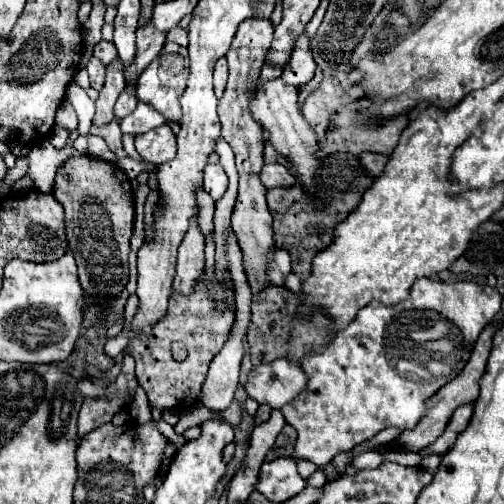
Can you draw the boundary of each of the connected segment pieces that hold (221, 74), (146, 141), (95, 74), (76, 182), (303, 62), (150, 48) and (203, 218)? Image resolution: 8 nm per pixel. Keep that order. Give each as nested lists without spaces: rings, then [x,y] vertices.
[[[220,58],[214,68],[214,92],[218,98],[226,88],[226,78],[228,78],[228,64],[226,64],[226,58]]]
[[[168,124],[136,136],[138,154],[150,164],[164,164],[176,156],[176,136]]]
[[[94,56],[90,58],[90,62],[88,62],[88,66],[86,66],[86,70],[88,70],[88,74],[90,74],[90,86],[94,88],[94,90],[100,90],[102,86],[104,86],[104,64],[102,62],[98,62]]]
[[[68,158],[54,178],[54,198],[66,210],[68,246],[80,270],[80,284],[88,300],[118,298],[128,284],[128,252],[134,222],[134,192],[126,174],[100,158]]]
[[[302,32],[298,36],[298,40],[294,42],[290,60],[282,74],[282,80],[286,80],[286,84],[300,86],[314,78],[314,70],[316,70],[316,64],[314,64],[312,52],[308,48],[308,36],[306,36],[306,32]]]
[[[152,24],[138,28],[136,32],[136,42],[138,42],[138,54],[136,60],[130,68],[124,68],[126,78],[138,78],[140,72],[158,56],[162,46],[166,44],[166,34],[158,32]]]
[[[198,192],[198,204],[200,204],[200,214],[198,214],[198,224],[202,234],[208,238],[214,226],[214,200],[210,198],[208,192]]]

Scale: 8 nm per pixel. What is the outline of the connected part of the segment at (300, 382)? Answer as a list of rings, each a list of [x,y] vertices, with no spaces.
[[[280,358],[262,366],[254,366],[244,384],[246,394],[258,404],[282,408],[294,400],[306,384],[306,374],[300,366]]]

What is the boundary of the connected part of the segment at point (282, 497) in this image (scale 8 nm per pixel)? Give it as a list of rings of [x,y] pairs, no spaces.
[[[276,458],[260,468],[256,490],[272,502],[286,502],[306,488],[306,480],[298,474],[294,458]]]

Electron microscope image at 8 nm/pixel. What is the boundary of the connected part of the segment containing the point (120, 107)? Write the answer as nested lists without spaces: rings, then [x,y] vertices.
[[[122,92],[122,94],[120,94],[120,98],[118,98],[118,102],[116,102],[116,108],[114,108],[116,118],[118,118],[118,120],[122,120],[124,116],[128,116],[128,114],[136,108],[136,104],[138,104],[138,98],[130,96],[128,92]]]

